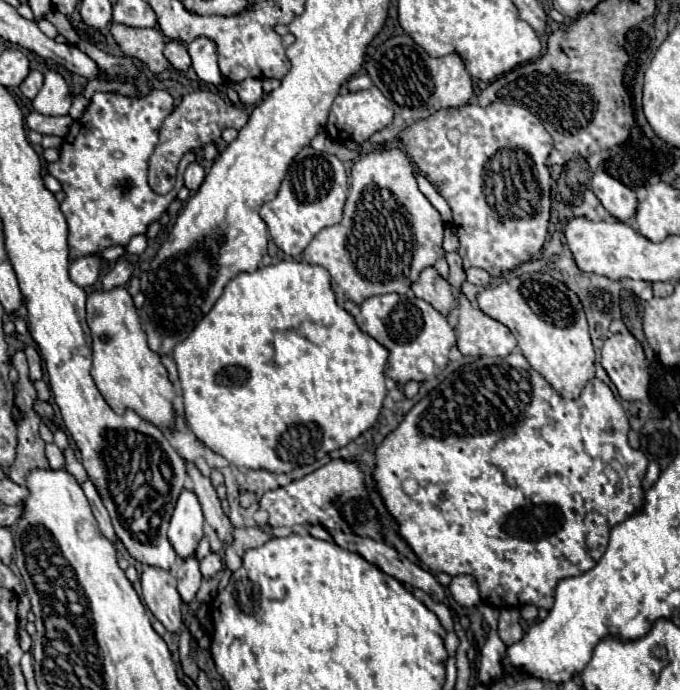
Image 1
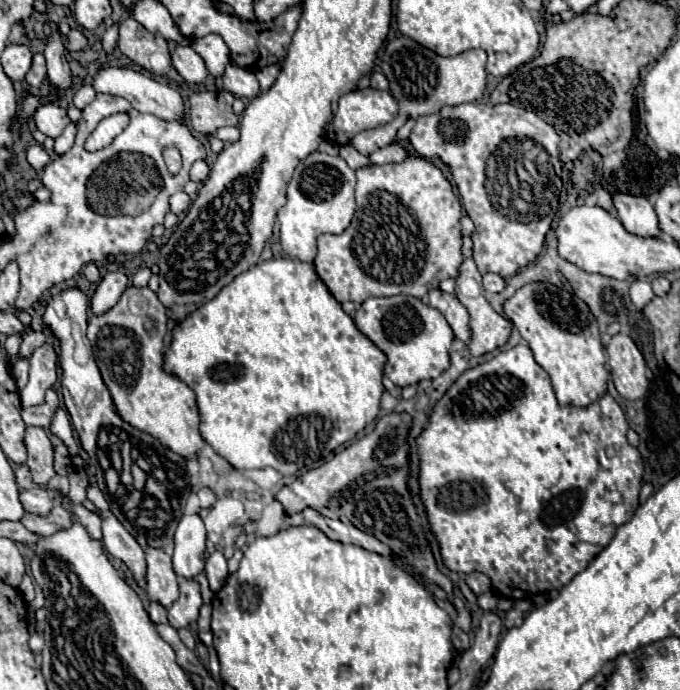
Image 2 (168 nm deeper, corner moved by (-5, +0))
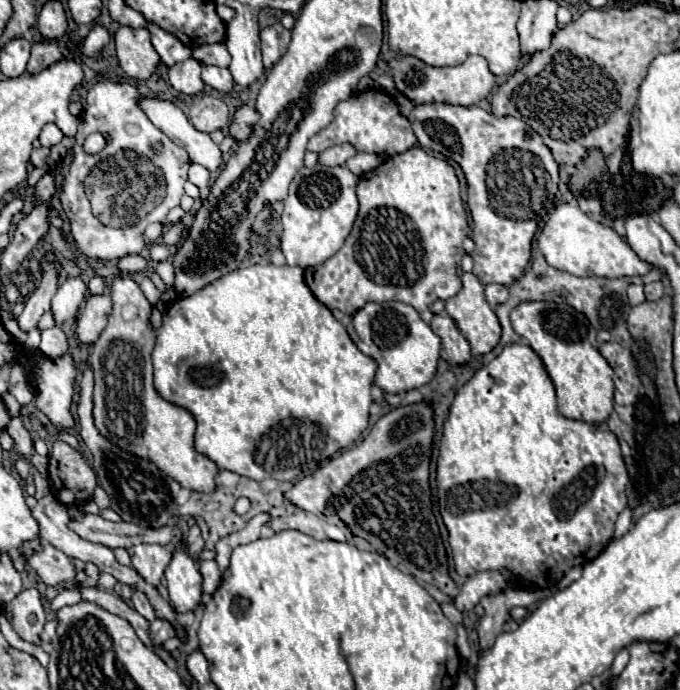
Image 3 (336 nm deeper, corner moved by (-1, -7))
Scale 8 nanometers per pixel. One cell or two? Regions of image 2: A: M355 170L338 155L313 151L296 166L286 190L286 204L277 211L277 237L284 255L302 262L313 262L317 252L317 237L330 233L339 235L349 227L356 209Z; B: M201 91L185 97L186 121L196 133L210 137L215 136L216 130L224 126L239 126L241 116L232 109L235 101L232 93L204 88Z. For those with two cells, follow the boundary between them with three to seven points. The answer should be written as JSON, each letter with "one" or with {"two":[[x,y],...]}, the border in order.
{"A":"one","B":"one"}

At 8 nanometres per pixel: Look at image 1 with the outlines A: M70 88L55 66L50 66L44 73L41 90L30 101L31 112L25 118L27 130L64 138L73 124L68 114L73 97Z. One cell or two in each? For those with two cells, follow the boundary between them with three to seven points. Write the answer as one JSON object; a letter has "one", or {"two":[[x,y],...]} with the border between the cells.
{"A":{"two":[[31,109],[33,108],[43,114],[67,114]]}}

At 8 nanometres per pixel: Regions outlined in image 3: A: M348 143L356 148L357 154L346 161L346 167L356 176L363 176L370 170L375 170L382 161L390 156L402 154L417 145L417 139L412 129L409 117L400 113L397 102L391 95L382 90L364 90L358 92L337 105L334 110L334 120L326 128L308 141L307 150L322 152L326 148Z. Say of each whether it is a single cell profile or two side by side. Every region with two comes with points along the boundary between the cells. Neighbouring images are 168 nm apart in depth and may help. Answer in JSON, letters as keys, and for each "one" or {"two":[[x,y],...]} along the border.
{"A":{"two":[[357,151],[383,151],[388,157]]}}

